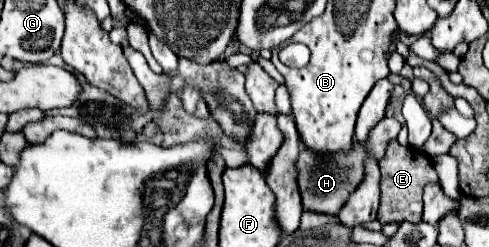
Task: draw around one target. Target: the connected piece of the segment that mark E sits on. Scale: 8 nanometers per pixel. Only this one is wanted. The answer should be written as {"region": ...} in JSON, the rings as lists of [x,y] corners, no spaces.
{"region":[[[396,140],[390,142],[384,158],[380,160],[380,170],[382,170],[382,198],[380,198],[380,208],[378,208],[378,220],[382,224],[388,222],[420,222],[422,220],[422,190],[424,184],[438,182],[438,174],[426,154],[420,150],[408,146],[400,146]]]}

